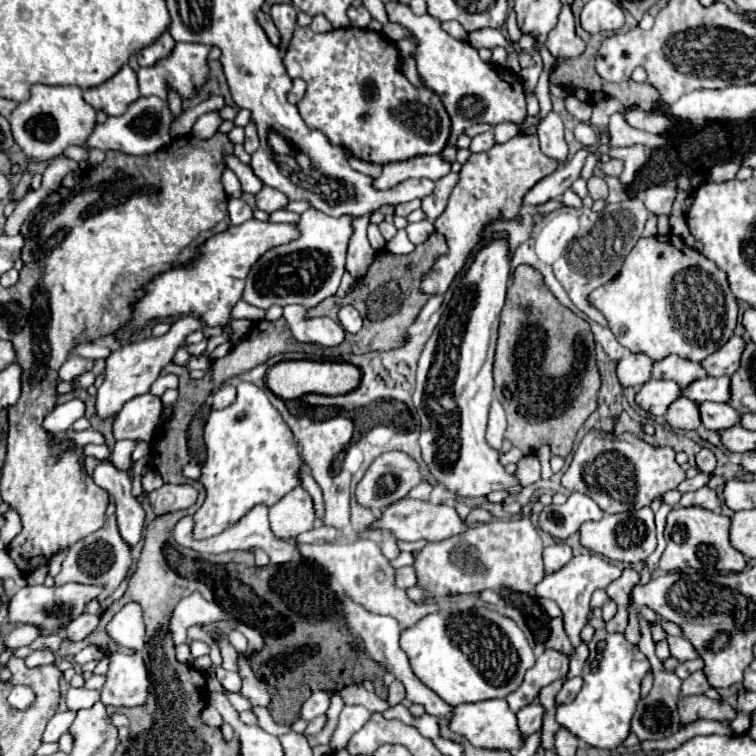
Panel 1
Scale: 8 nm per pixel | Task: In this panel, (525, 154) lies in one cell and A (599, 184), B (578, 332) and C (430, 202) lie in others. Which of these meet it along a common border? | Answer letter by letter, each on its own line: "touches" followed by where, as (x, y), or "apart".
A: apart
B: apart
C: touches (448, 198)

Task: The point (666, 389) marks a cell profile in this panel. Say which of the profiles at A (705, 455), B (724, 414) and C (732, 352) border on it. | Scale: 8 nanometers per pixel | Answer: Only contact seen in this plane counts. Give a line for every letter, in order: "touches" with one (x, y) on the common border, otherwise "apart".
A: apart
B: apart
C: apart

